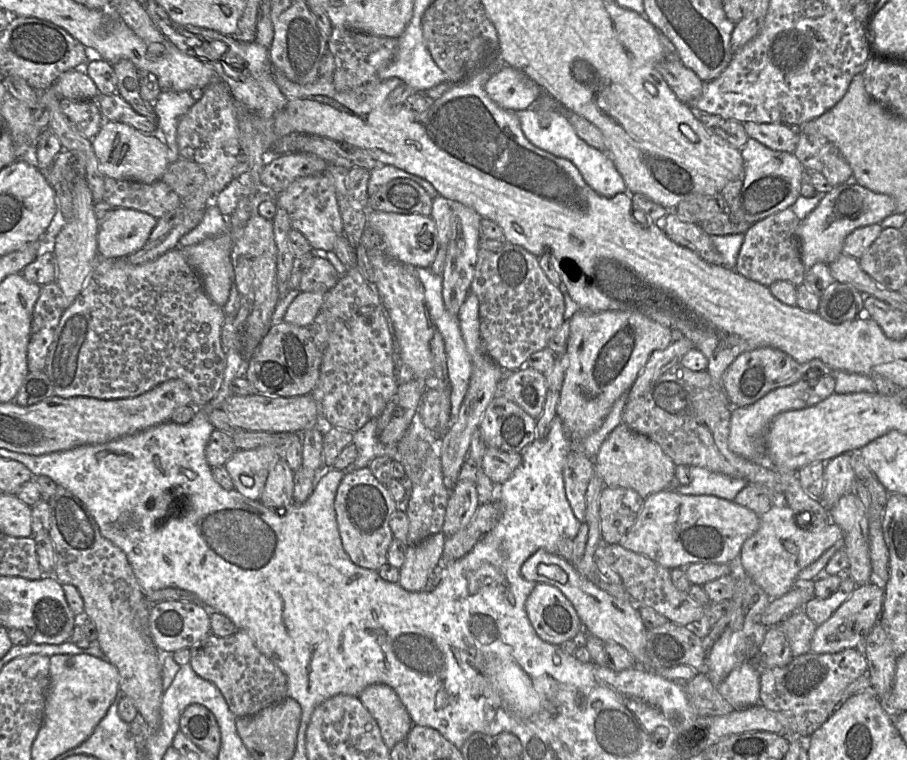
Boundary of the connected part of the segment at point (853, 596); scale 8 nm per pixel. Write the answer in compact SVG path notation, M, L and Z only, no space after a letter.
M876 579L864 585L857 585L848 598L831 617L817 625L811 641L810 651L817 654L836 653L847 648L862 647L865 638L879 621L883 611L884 587Z

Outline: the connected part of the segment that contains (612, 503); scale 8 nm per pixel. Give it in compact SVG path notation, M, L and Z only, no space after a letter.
M604 486L599 504L601 541L618 544L637 520L644 498L631 488Z

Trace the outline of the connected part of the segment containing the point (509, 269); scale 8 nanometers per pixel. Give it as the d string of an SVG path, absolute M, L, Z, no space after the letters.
M506 241L498 252L479 247L470 291L479 300L484 351L504 371L521 368L531 354L548 347L548 341L565 320L564 296L541 269L539 258Z

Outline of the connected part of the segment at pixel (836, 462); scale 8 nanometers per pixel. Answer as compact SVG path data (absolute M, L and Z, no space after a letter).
M849 453L840 454L826 462L825 484L821 496L822 503L830 508L846 493L850 492L856 479Z

